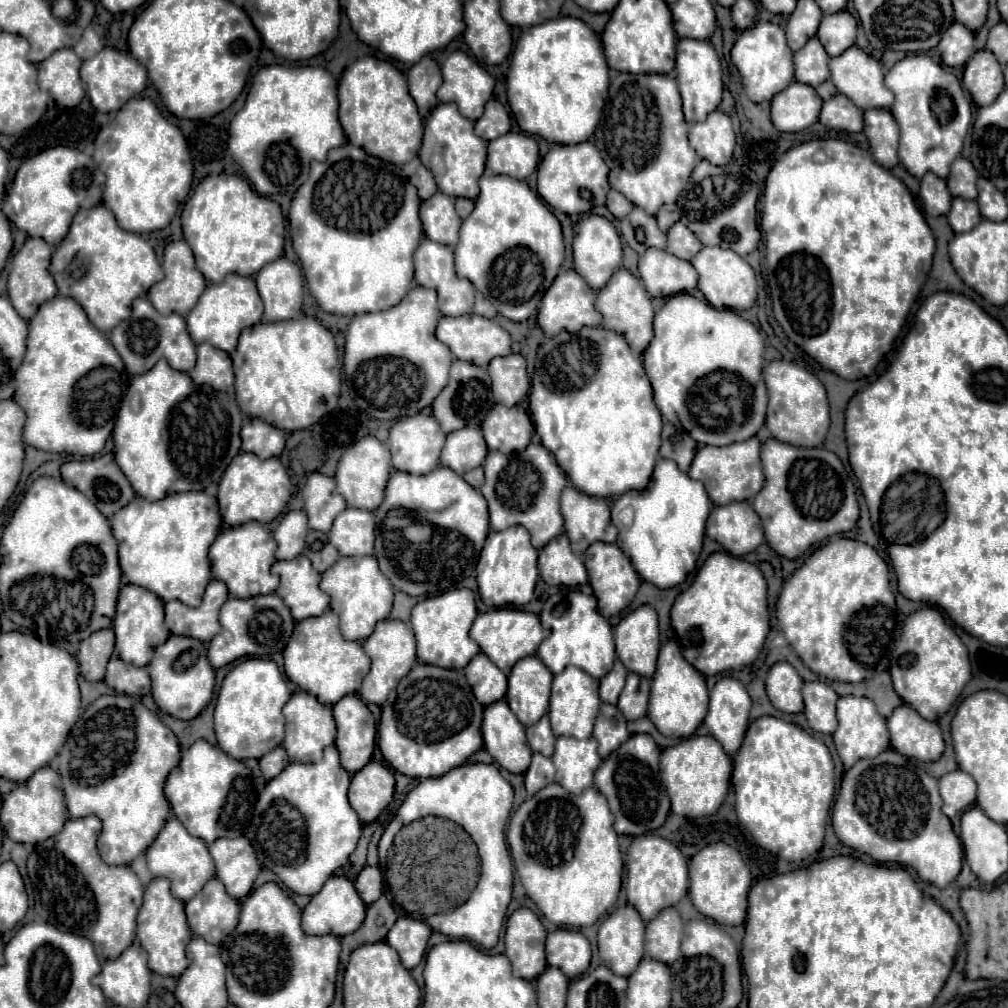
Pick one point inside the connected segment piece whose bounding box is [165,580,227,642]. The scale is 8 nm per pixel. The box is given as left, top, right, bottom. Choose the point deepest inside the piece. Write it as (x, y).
(202, 623)

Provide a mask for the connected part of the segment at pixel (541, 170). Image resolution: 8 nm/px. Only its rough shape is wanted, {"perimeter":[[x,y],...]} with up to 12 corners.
{"perimeter":[[591,142],[553,144],[537,192],[569,216],[605,204],[609,168]]}

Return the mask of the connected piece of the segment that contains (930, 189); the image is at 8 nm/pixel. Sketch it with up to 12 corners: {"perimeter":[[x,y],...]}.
{"perimeter":[[927,172],[919,198],[929,216],[943,216],[953,196],[945,180]]}

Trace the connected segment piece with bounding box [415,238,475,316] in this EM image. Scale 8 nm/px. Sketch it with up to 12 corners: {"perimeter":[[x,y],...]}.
{"perimeter":[[423,238],[415,282],[437,290],[445,316],[473,312],[475,288],[457,278],[453,248]]}

